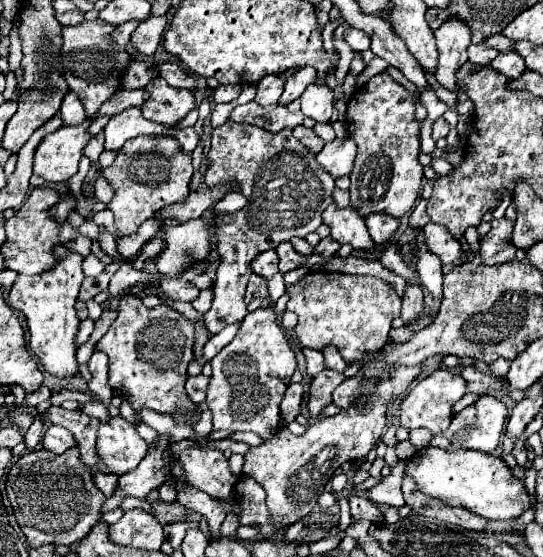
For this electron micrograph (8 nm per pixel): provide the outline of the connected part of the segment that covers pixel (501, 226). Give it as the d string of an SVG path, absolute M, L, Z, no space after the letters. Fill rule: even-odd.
M507 218L491 222L491 232L479 240L481 264L495 266L513 260L517 248L509 244L511 232L513 232L513 222L509 222Z

